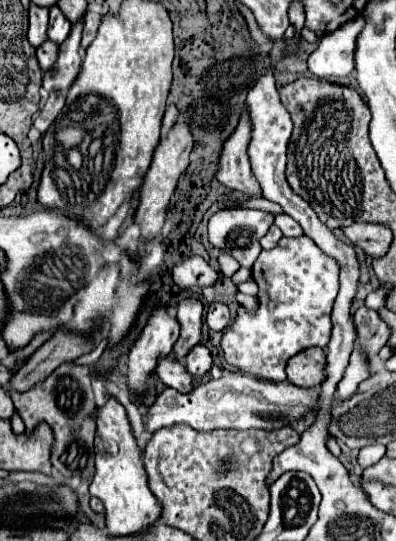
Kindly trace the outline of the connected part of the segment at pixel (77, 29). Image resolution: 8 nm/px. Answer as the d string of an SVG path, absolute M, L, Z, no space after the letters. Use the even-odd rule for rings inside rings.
M83 21L73 25L67 41L59 45L59 59L55 67L49 69L43 77L45 91L59 89L61 93L67 93L75 83L75 77L79 75L79 67L81 67L81 57L77 53L81 47L81 31L83 31Z

